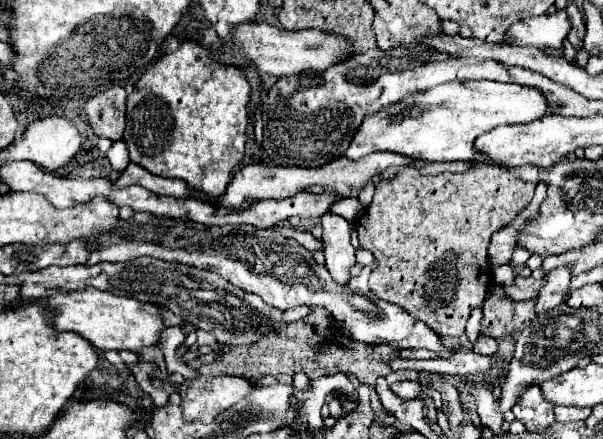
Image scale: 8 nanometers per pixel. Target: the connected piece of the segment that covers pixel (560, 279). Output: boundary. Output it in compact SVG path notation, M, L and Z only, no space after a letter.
M557 268L551 274L545 274L545 284L539 290L539 298L537 298L537 314L547 314L549 310L553 310L555 306L561 304L565 290L569 288L569 278L571 272L569 268Z

